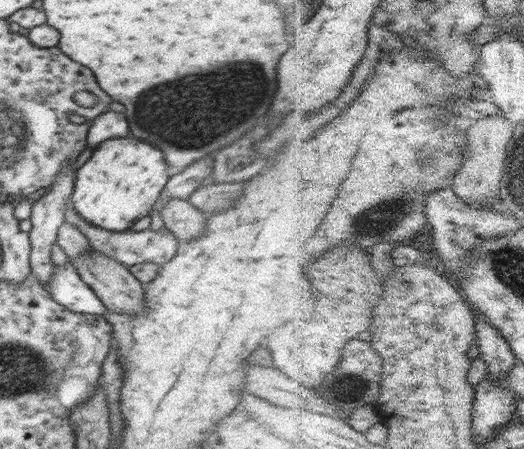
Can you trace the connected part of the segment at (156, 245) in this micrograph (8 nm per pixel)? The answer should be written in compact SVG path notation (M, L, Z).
M68 203L65 207L65 223L71 223L74 227L77 227L89 239L89 244L95 251L114 258L128 268L140 263L154 263L159 267L168 263L176 255L177 249L179 248L177 237L168 231L165 226L156 231L148 228L138 232L130 229L122 232L111 232L85 222L73 208L72 203Z

